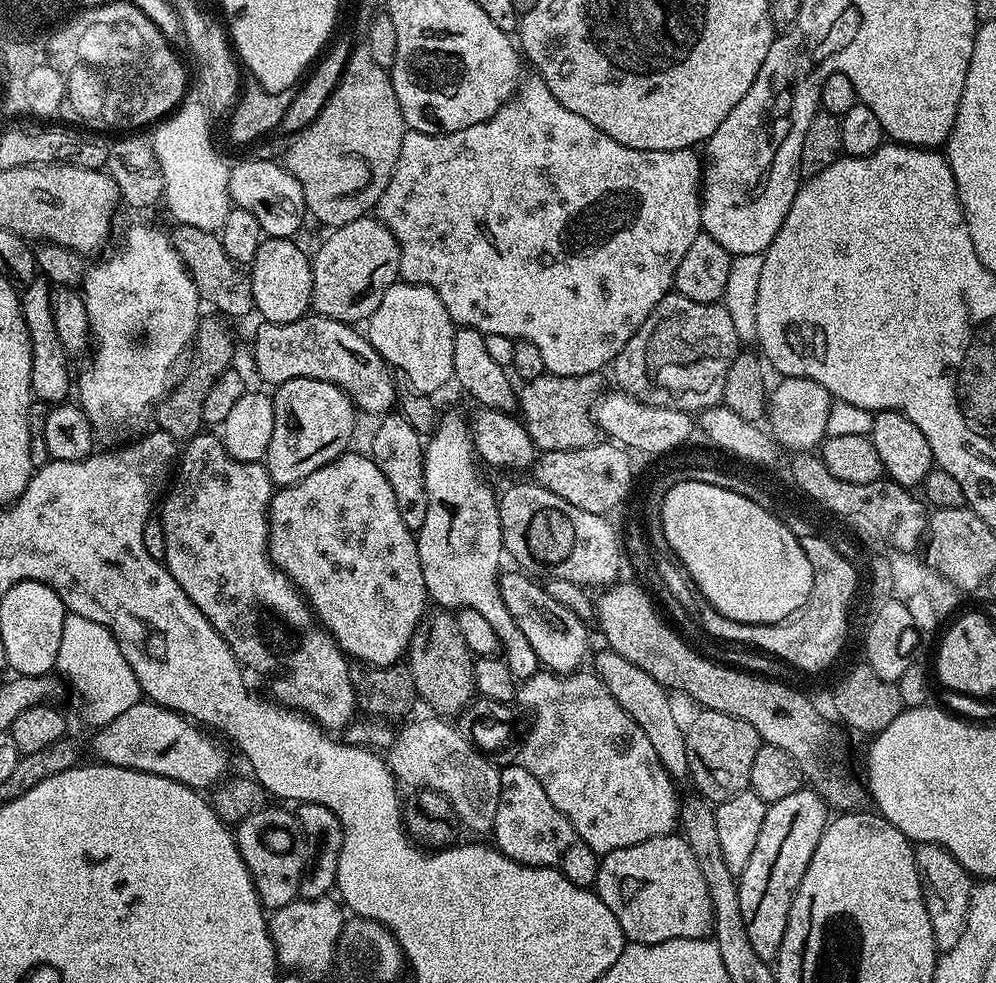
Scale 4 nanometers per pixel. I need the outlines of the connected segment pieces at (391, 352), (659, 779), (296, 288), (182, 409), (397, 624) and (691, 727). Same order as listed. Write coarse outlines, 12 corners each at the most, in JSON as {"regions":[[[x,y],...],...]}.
{"regions":[[[391,284],[366,335],[418,392],[453,383],[454,334],[425,284]],[[537,670],[519,759],[598,854],[678,828],[599,676]],[[288,238],[263,241],[250,265],[260,320],[309,315],[312,266]],[[205,315],[192,369],[154,409],[177,442],[201,435],[210,386],[233,367],[236,344]],[[371,455],[273,491],[268,557],[345,656],[394,664],[430,601]],[[707,710],[684,733],[695,791],[719,802],[748,788],[762,741]]]}

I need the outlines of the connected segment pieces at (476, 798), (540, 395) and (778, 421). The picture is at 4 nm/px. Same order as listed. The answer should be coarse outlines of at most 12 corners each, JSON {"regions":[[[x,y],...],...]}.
{"regions":[[[447,719],[411,720],[387,749],[401,785],[445,796],[491,833],[500,768]],[[545,374],[518,392],[540,452],[597,443],[603,375]],[[810,378],[771,389],[766,424],[792,454],[819,449],[833,397]]]}

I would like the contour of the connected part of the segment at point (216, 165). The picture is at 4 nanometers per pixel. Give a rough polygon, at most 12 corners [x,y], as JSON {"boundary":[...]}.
{"boundary":[[177,107],[151,142],[176,224],[226,222],[229,165],[209,110]]}

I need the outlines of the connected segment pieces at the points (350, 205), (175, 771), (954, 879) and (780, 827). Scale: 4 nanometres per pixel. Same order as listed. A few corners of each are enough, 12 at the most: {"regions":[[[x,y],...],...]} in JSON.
{"regions":[[[353,47],[284,167],[325,229],[375,209],[406,125]],[[130,706],[97,727],[101,764],[197,790],[229,775],[228,756],[188,717]],[[916,844],[937,953],[970,910],[973,877],[942,846]],[[808,786],[768,805],[738,877],[758,958],[780,953],[792,899],[830,823]]]}

